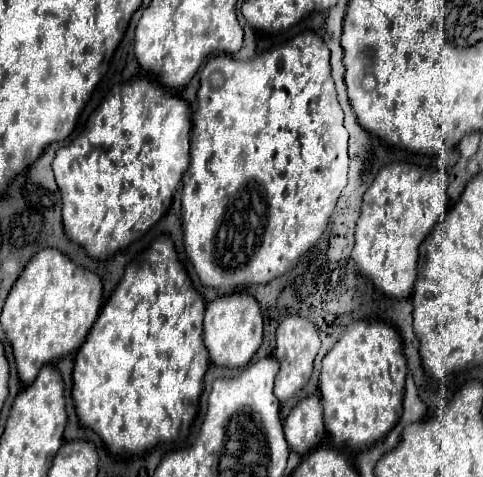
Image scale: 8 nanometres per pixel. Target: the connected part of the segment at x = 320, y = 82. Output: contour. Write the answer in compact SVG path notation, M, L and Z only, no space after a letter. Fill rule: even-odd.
M307 30L283 46L273 48L271 52L259 54L251 60L233 60L225 54L211 56L200 72L200 87L197 92L197 107L193 114L193 128L191 128L191 166L183 176L181 188L181 220L183 220L183 238L185 238L185 252L189 262L193 264L201 284L207 288L217 290L217 294L231 294L237 286L243 284L267 284L273 278L283 276L285 272L297 266L299 258L323 236L333 208L347 184L347 170L349 170L349 156L347 156L347 130L343 126L343 110L337 100L335 84L331 78L331 64L329 64L329 48L325 46L323 38L315 32ZM211 72L221 72L223 86L212 90L209 82Z

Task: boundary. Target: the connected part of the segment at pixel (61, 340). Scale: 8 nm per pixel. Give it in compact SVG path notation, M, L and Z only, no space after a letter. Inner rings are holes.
M43 248L29 260L1 312L1 326L11 340L17 374L25 386L35 380L41 366L75 354L81 348L99 316L101 294L99 276L71 262L57 248Z

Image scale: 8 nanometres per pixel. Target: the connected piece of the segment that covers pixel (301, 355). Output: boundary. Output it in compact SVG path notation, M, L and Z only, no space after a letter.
M289 314L277 328L277 348L275 348L275 358L279 360L279 374L275 380L275 396L279 398L281 404L285 404L289 398L295 396L311 378L313 372L313 360L319 350L319 332L317 328L301 318L299 314Z

